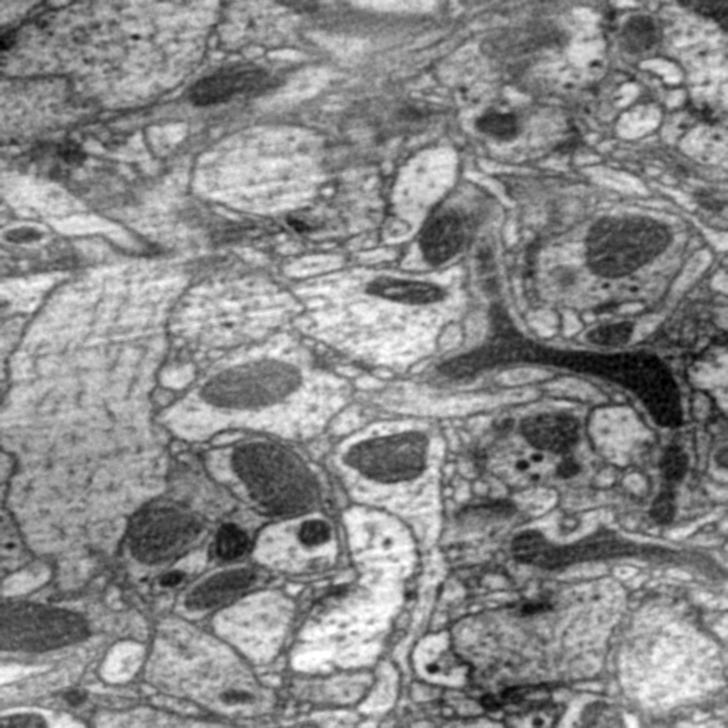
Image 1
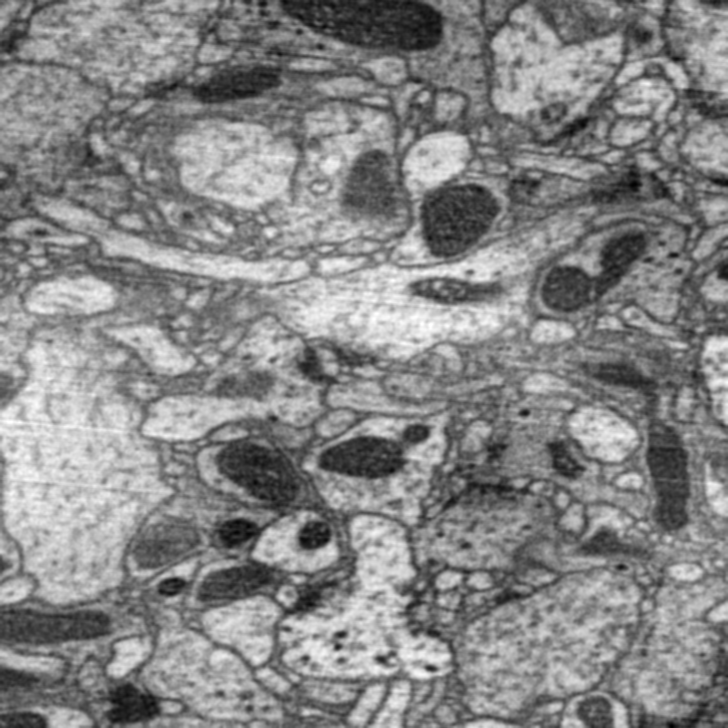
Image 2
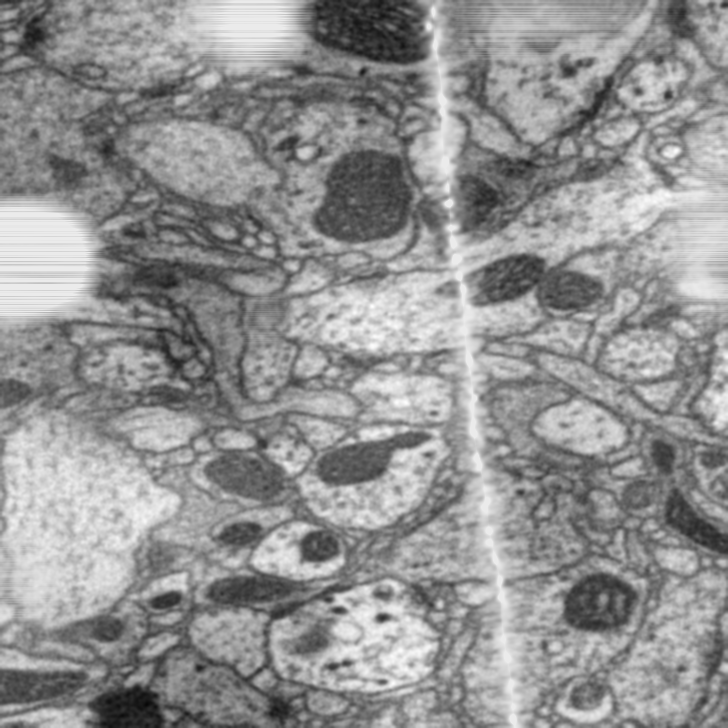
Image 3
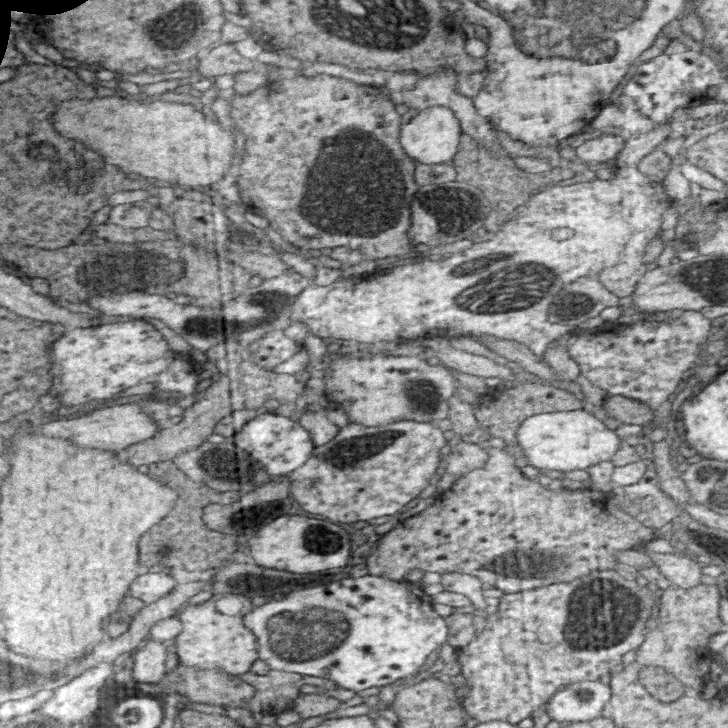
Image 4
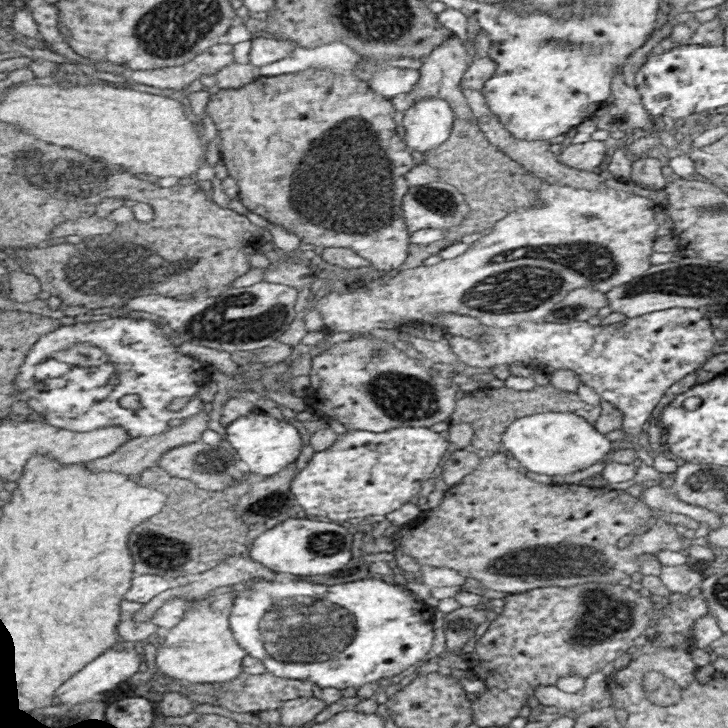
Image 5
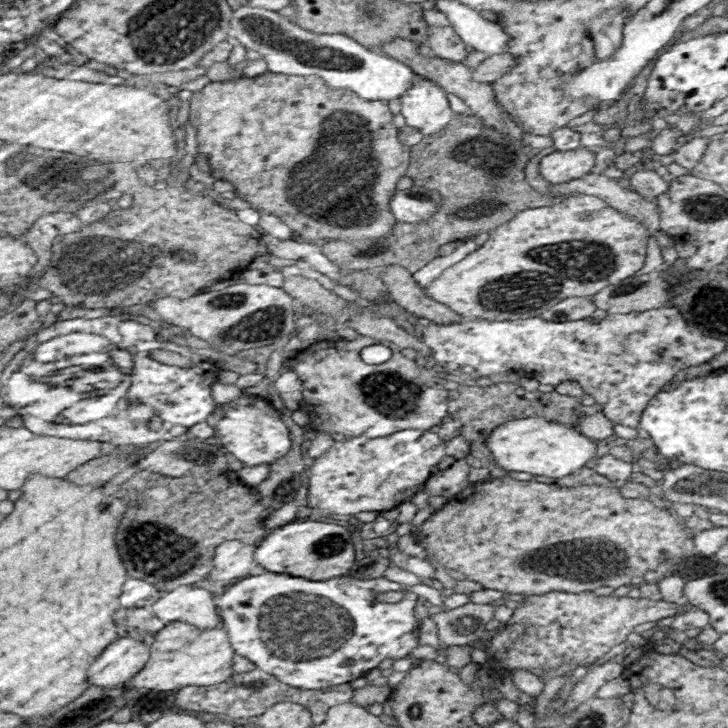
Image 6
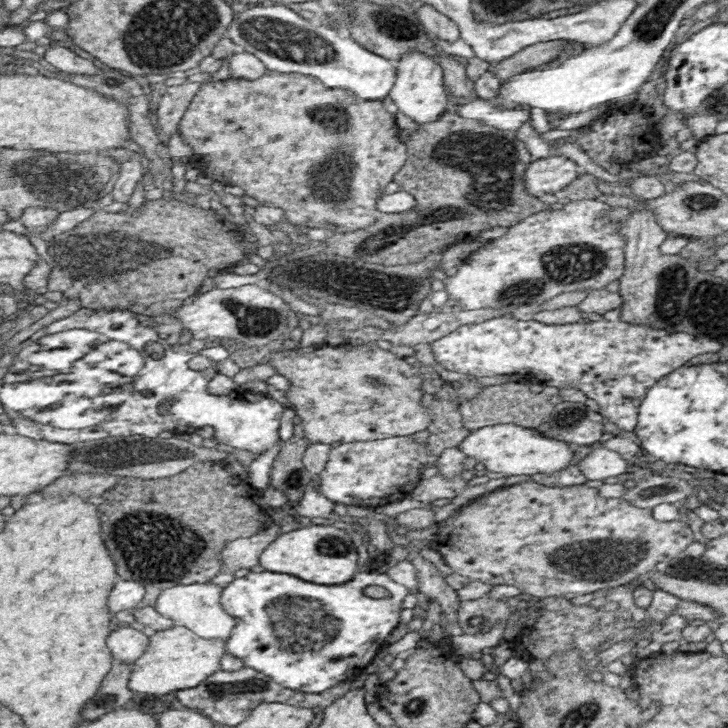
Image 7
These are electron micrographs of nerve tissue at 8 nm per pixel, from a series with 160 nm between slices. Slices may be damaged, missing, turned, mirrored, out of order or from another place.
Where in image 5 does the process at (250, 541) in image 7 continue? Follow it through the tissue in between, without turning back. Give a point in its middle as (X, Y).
(234, 572)

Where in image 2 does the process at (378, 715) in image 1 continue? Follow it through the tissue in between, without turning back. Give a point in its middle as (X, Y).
(366, 706)

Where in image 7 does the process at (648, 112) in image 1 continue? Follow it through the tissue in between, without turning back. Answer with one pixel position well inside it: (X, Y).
(550, 175)

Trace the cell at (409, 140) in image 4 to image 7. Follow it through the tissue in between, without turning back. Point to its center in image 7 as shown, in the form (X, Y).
(418, 91)

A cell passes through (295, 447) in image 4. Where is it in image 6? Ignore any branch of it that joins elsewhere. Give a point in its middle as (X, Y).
(254, 433)

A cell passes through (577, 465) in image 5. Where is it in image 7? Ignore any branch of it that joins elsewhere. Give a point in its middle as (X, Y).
(509, 449)

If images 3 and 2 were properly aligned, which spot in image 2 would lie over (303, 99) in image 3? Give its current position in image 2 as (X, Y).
(302, 91)

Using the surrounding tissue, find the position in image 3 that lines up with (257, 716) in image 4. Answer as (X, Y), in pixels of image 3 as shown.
(258, 724)

